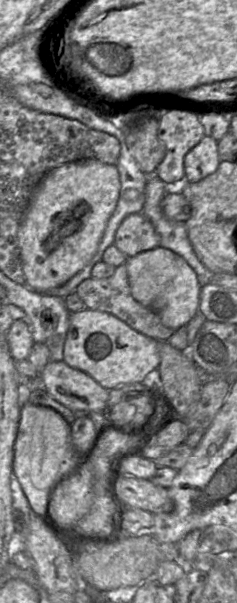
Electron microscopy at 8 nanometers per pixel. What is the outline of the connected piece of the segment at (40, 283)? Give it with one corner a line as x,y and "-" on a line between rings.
78,160
50,170
34,189
18,228
26,285
40,293
60,287
95,255
120,195
116,165

